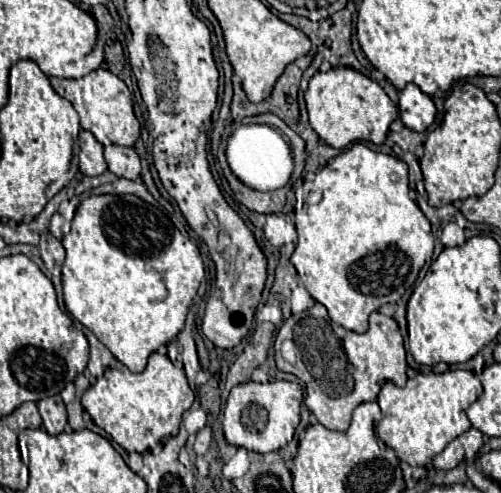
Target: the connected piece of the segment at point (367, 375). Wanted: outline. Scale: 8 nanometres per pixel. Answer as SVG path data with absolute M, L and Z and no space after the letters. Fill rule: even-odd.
M319 302L299 316L285 320L275 338L277 368L291 372L305 382L307 408L325 428L337 432L345 432L349 428L351 414L361 402L377 400L377 394L385 382L405 386L406 357L403 338L393 318L373 312L369 316L369 330L357 334L331 322L327 308ZM285 340L293 340L295 344L295 362L287 362L281 354L281 344Z

